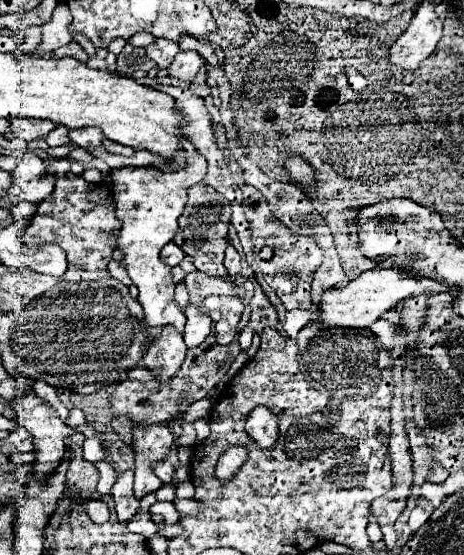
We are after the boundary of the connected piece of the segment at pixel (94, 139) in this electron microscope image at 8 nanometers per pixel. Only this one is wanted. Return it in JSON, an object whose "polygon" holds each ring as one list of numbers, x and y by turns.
{"polygon":[[80,128,80,130,70,130,70,140,76,146,82,146,88,152,92,152,94,148,102,146,104,134,100,132,100,128]]}

